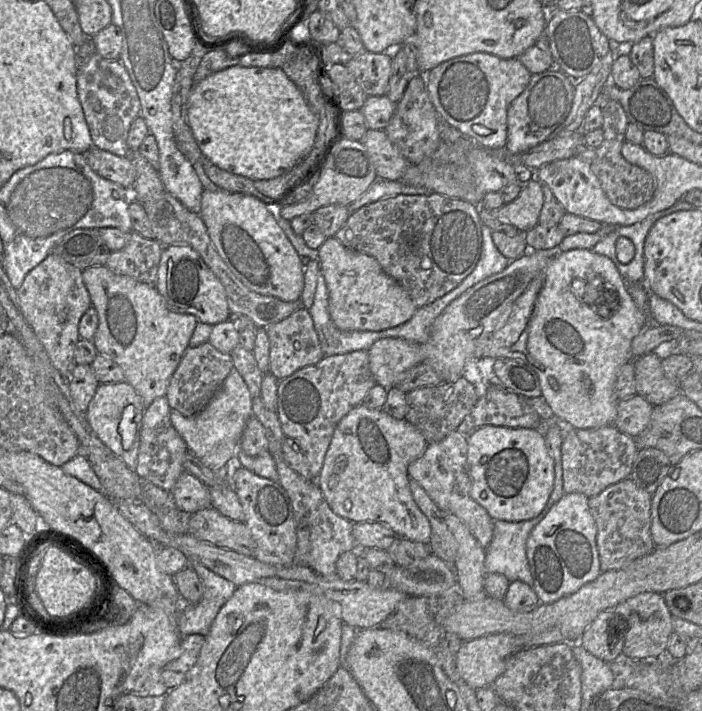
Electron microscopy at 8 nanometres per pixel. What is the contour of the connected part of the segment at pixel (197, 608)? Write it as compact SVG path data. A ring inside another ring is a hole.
M189 560L203 585L203 596L198 604L182 604L176 619L181 636L206 636L221 607L231 598L237 586L209 570L201 563Z

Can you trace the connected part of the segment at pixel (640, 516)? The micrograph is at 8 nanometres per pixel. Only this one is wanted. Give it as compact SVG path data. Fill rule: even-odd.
M630 477L589 497L588 505L597 526L597 548L602 572L621 569L656 547L651 535L652 494Z

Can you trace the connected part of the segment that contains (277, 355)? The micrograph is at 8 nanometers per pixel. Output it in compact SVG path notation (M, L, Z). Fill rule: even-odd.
M299 307L290 316L266 328L269 339L269 373L285 379L306 366L317 364L323 357L318 334L309 311Z

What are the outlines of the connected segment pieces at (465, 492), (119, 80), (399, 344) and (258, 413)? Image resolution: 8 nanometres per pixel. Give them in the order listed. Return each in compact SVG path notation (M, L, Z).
M457 430L442 441L427 445L424 455L408 466L409 477L415 480L442 512L457 516L486 549L493 539L494 520L487 510L471 497L471 478L468 470L467 437Z
M97 53L81 61L77 72L77 94L93 145L117 156L129 156L128 133L132 122L140 116L141 104L124 65L119 60L106 60Z
M381 338L367 352L370 371L385 388L393 387L402 374L422 363L420 344L400 338Z
M252 398L252 415L265 430L268 452L276 463L278 482L286 491L292 504L297 533L297 557L304 558L307 566L324 577L336 576L336 561L347 551L358 550L352 533L353 523L336 515L327 503L315 480L307 480L291 469L285 462L282 445L285 435L276 412L269 410L262 398Z

